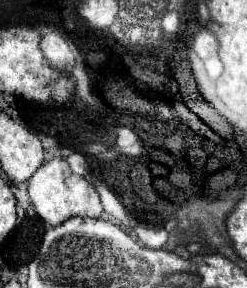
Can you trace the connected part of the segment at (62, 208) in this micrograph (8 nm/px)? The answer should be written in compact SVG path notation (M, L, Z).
M52 158L50 162L42 164L40 170L36 170L36 174L28 180L28 196L30 196L38 216L44 222L48 222L50 226L58 226L60 222L68 220L70 216L100 218L104 212L102 202L100 202L98 194L94 192L92 184L86 178L76 176L64 158Z

